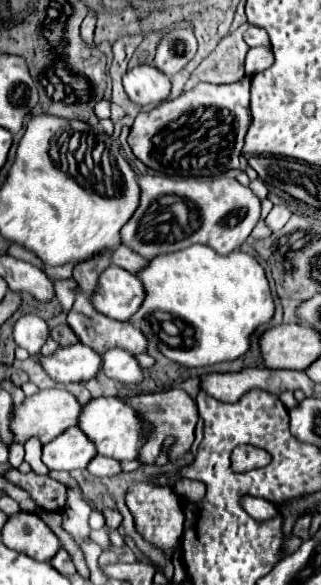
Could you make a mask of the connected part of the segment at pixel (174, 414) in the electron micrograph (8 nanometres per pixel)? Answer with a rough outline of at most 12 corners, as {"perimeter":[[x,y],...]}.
{"perimeter":[[186,390],[124,398],[152,422],[140,450],[152,464],[174,436],[174,460],[194,442],[196,402]]}

